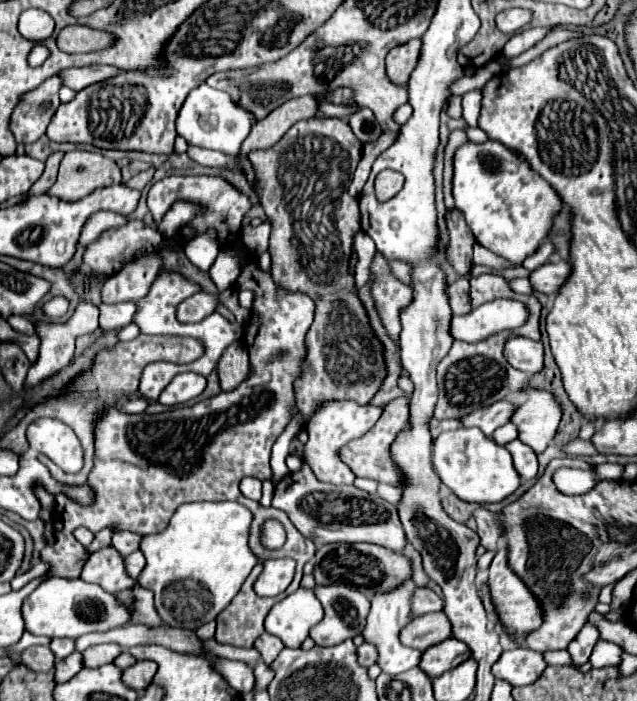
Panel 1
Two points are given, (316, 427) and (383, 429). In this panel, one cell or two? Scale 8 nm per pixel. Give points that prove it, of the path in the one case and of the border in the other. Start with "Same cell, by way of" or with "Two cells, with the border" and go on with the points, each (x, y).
Two cells, with the border (349, 468), (347, 464), (341, 461), (338, 452), (342, 449), (342, 446), (361, 438), (368, 430), (374, 427), (374, 424), (382, 415), (382, 407)

